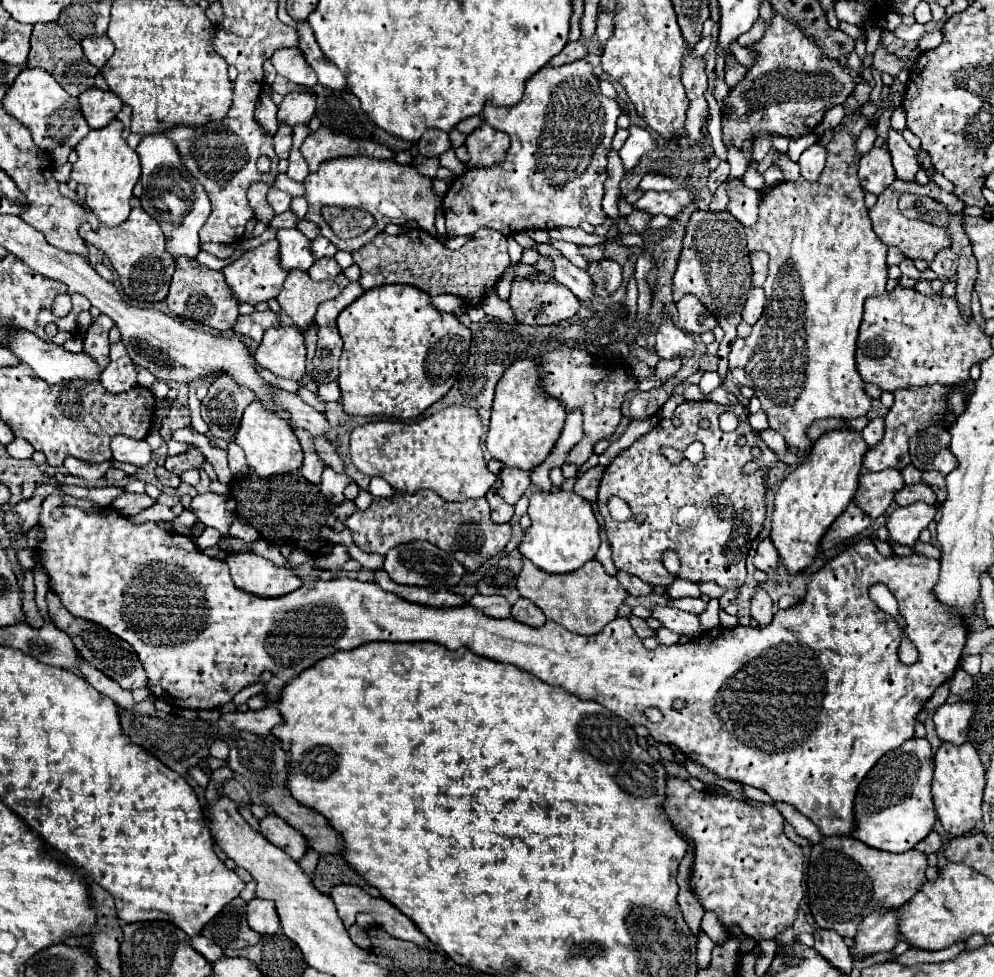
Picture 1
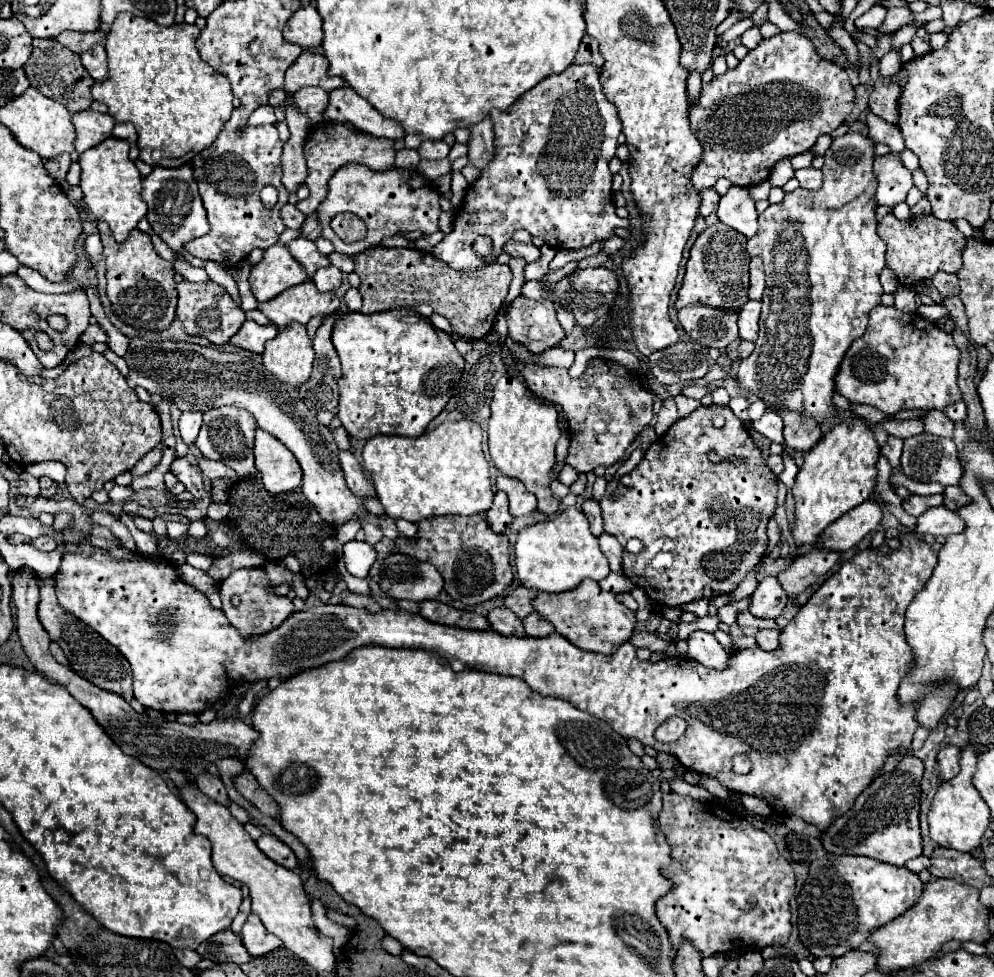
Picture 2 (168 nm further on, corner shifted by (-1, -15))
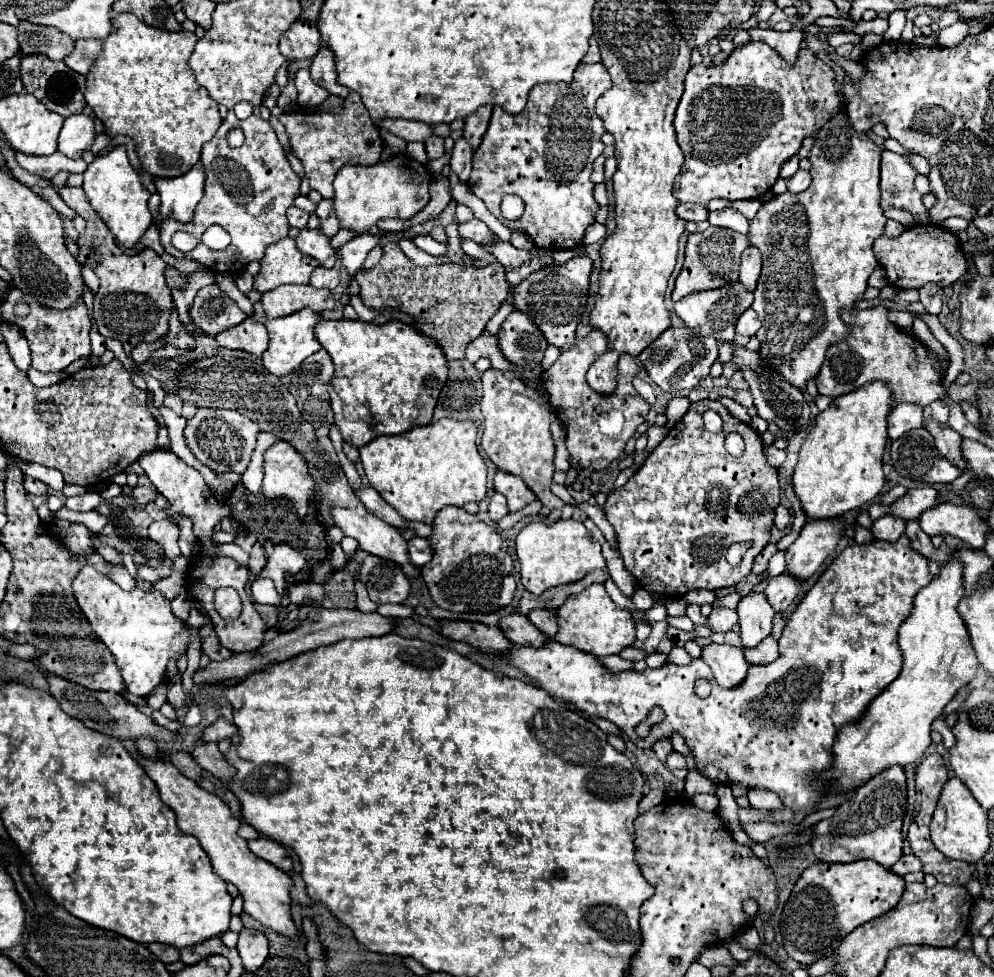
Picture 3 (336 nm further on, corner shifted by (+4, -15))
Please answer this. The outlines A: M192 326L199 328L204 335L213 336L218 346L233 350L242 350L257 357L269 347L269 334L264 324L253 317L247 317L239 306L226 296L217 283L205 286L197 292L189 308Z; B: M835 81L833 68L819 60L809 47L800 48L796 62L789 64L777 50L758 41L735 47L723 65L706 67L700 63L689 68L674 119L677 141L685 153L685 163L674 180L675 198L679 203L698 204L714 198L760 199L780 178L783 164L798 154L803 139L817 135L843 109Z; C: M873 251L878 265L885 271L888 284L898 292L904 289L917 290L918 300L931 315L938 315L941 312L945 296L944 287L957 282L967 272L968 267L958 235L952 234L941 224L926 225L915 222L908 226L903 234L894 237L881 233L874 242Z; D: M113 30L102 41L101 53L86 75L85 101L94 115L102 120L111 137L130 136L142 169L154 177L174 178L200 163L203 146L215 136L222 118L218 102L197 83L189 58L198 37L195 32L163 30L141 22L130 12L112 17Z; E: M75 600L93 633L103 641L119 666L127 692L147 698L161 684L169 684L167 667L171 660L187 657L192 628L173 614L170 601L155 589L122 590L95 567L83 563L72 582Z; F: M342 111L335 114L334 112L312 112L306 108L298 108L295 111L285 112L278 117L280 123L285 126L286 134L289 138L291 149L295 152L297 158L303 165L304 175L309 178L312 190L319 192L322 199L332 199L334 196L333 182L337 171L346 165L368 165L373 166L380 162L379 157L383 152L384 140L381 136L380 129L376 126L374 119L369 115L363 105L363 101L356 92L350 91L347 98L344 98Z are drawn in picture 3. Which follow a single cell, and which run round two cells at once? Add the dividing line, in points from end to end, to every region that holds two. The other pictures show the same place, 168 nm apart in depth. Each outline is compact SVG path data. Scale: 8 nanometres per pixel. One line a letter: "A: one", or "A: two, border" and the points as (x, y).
A: two, border (247, 317), (236, 325), (213, 336)
B: one
C: two, border (943, 287), (939, 283), (928, 282), (917, 290)
D: one
E: one
F: one

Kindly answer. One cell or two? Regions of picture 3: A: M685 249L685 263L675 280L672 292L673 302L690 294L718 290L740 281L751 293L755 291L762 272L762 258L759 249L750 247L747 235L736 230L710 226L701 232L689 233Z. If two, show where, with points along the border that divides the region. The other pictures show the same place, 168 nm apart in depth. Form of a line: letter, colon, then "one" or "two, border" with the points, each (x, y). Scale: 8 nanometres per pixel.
A: two, border (749, 247), (740, 255), (739, 280)

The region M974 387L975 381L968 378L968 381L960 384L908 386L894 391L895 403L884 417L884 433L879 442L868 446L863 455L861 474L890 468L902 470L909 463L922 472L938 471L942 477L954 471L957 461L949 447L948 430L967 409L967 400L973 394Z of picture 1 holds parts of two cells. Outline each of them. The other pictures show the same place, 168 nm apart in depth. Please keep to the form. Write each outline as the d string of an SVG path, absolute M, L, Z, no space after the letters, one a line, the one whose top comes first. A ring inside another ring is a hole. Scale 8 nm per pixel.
M968 381L954 385L933 384L927 386L908 386L894 391L895 403L884 417L884 433L879 442L874 446L868 446L867 452L862 459L862 472L876 473L894 468L902 470L911 463L909 442L919 430L927 429L932 425L938 425L949 430L950 425L955 423L961 414L967 409L967 400L973 394L975 381Z
M932 425L919 430L909 442L911 464L922 472L938 471L942 477L947 476L957 467L949 444L950 433L943 427Z

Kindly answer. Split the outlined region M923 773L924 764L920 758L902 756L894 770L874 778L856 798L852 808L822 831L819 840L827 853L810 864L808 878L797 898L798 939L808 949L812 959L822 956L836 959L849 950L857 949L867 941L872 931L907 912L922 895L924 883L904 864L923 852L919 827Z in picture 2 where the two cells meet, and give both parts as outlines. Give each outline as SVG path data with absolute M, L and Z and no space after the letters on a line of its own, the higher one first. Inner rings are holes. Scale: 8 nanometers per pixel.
M907 755L900 758L894 770L874 778L856 798L852 808L822 831L819 840L824 851L836 855L868 857L894 866L904 866L908 860L922 855L919 814L923 773L923 761Z
M826 853L810 864L808 878L798 894L797 930L801 945L808 949L812 959L828 956L832 959L844 956L866 942L876 928L888 924L912 908L922 895L924 883L918 874L905 866L894 866L868 857Z

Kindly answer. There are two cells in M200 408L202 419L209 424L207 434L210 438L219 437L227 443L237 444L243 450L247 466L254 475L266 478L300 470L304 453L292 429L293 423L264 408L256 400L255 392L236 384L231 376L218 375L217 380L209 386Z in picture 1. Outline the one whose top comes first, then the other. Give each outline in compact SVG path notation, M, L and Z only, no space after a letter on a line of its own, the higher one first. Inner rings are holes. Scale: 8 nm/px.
M218 375L200 407L202 419L209 424L210 438L234 442L245 408L253 401L256 401L256 393L251 389L236 384L231 376Z
M259 400L245 408L234 443L243 450L250 472L266 478L300 470L304 453L292 426L293 423L288 423L277 413L264 408Z

